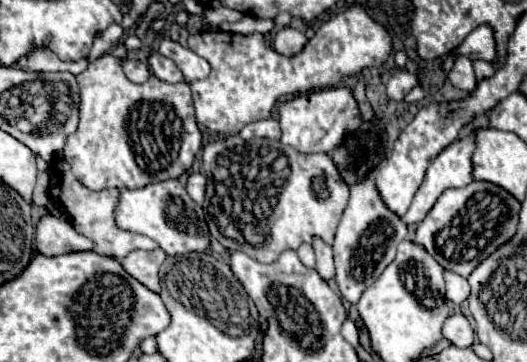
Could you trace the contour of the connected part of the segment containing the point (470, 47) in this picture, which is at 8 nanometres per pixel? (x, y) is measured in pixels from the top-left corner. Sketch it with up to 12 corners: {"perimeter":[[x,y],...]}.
{"perimeter":[[477,27],[441,63],[449,73],[459,55],[471,61],[495,59],[491,27]]}

